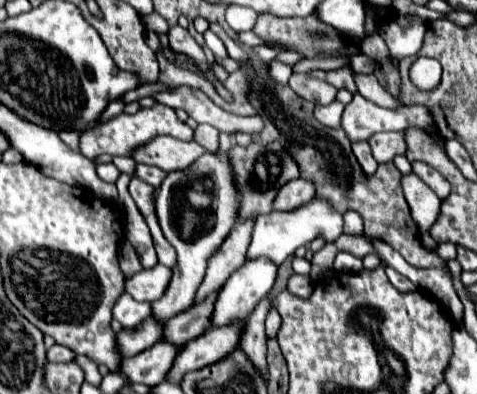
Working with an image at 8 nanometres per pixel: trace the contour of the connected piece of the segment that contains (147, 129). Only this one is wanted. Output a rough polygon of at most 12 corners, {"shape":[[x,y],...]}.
{"shape":[[169,106],[121,112],[81,134],[81,154],[131,158],[165,134],[193,142]]}

